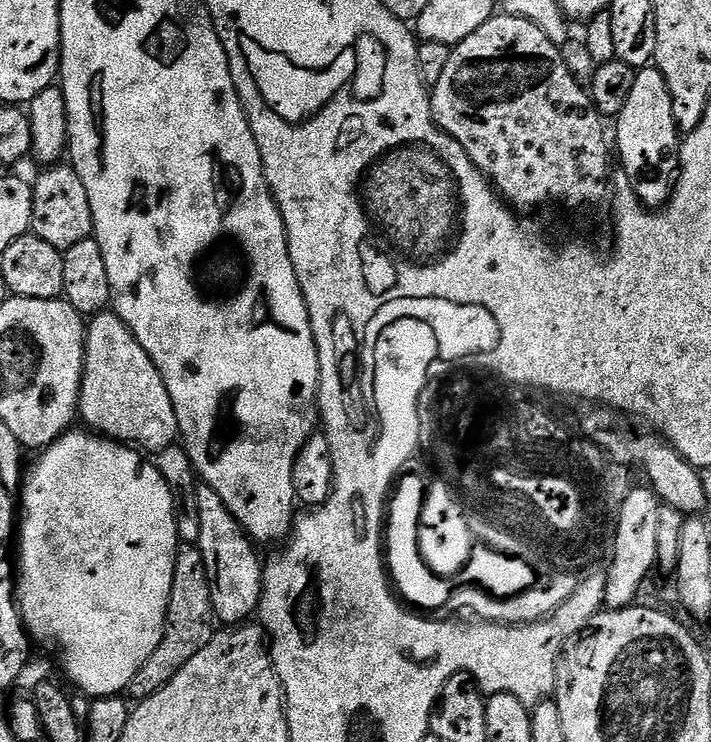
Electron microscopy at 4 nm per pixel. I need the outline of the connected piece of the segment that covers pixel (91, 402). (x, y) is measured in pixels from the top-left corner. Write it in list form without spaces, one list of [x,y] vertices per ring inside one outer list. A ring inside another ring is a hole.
[[[115,311],[93,315],[86,330],[84,385],[79,415],[89,429],[141,450],[163,450],[177,443],[180,423],[160,368]]]

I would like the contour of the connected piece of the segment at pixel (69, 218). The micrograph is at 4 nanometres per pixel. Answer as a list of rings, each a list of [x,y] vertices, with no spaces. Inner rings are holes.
[[[49,167],[37,180],[34,180],[36,202],[32,219],[34,235],[61,250],[70,249],[78,242],[89,239],[96,226],[96,220],[92,216],[90,194],[82,178],[77,174],[75,167],[64,167]]]

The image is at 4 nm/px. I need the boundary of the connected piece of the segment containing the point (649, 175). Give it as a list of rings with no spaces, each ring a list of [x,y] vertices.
[[[649,66],[637,71],[634,90],[630,94],[628,101],[626,101],[626,106],[621,110],[615,124],[614,148],[618,153],[619,163],[620,160],[624,163],[625,174],[636,183],[634,191],[640,197],[640,201],[646,206],[655,205],[656,196],[660,199],[660,202],[667,201],[676,187],[677,178],[680,177],[680,148],[678,145],[681,143],[682,136],[676,127],[672,99],[670,98],[666,78],[659,68]]]

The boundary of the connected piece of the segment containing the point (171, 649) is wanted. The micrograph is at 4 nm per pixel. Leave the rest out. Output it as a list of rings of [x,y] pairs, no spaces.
[[[181,563],[176,570],[178,586],[172,589],[172,605],[168,607],[168,627],[164,629],[164,641],[160,649],[142,666],[136,676],[134,689],[140,698],[147,698],[167,686],[188,665],[190,658],[198,654],[216,635],[218,617],[212,601],[212,585],[192,564]]]

